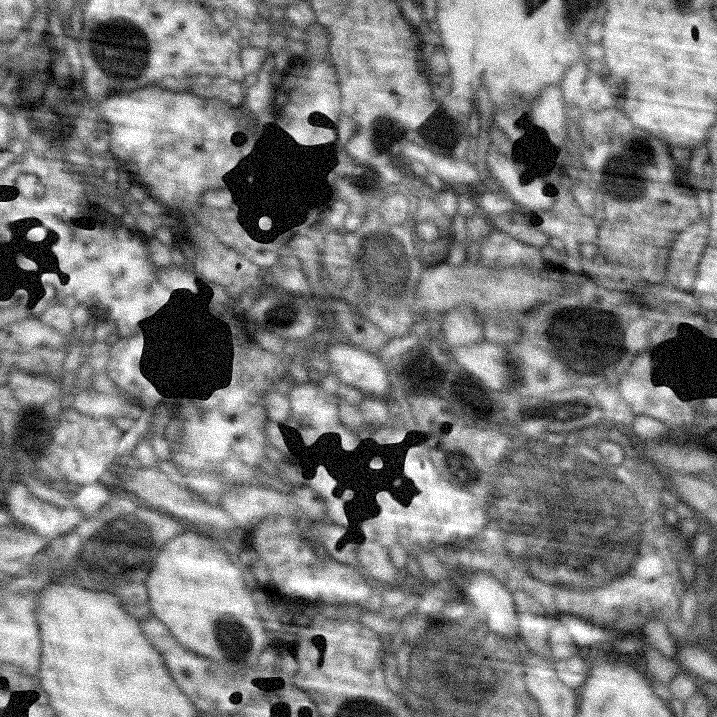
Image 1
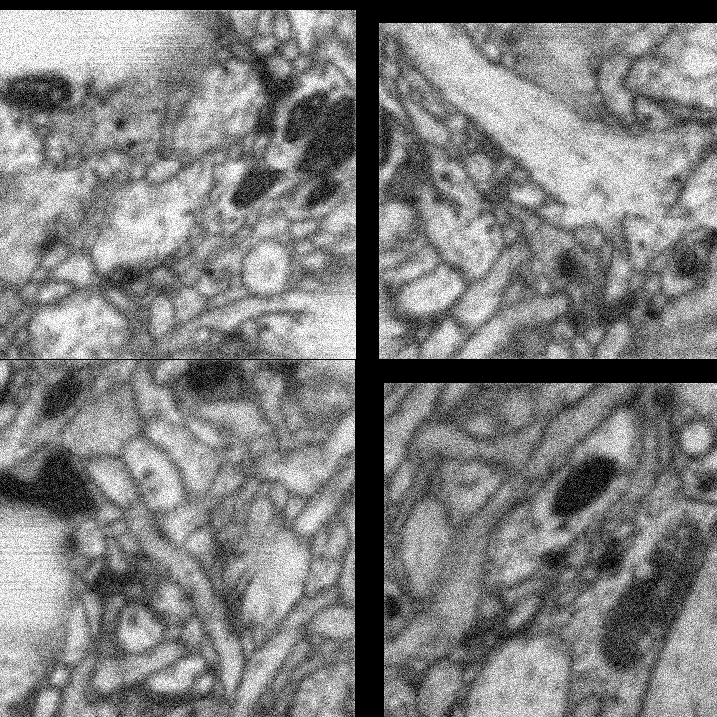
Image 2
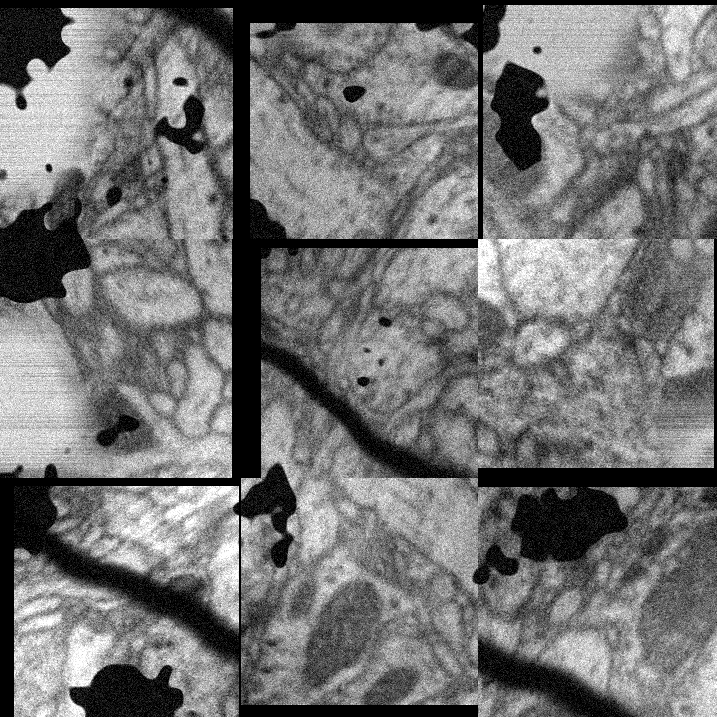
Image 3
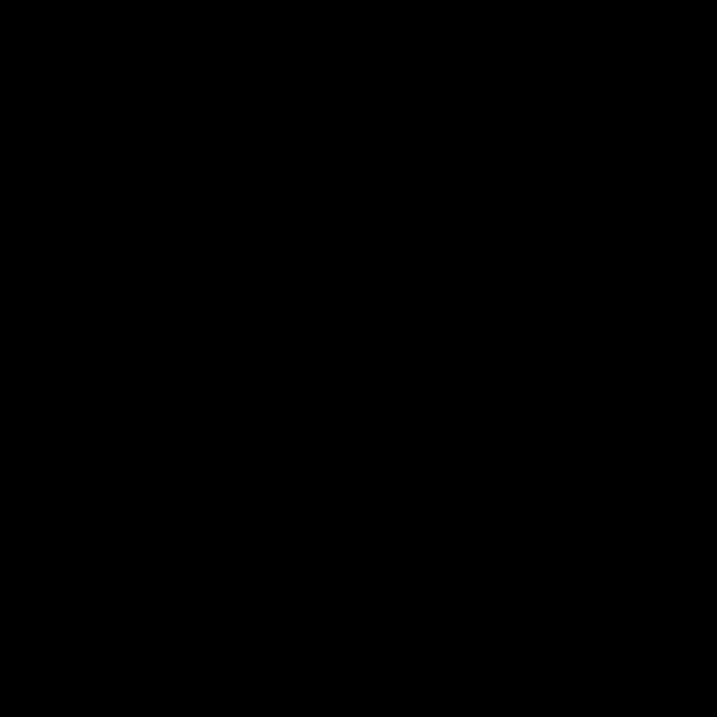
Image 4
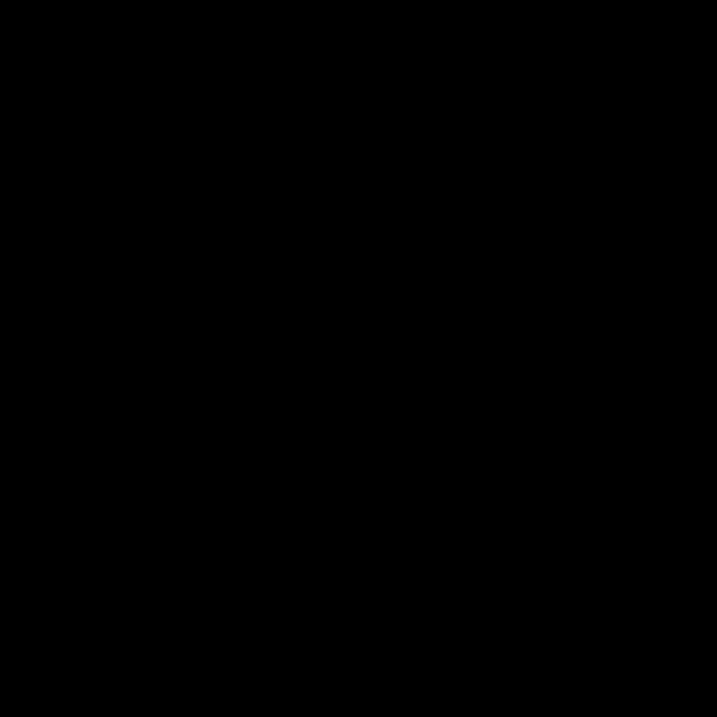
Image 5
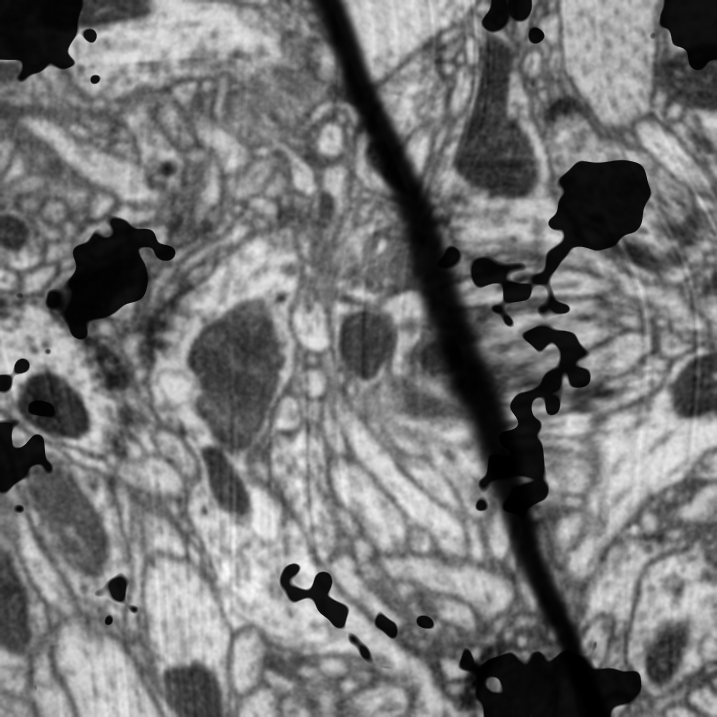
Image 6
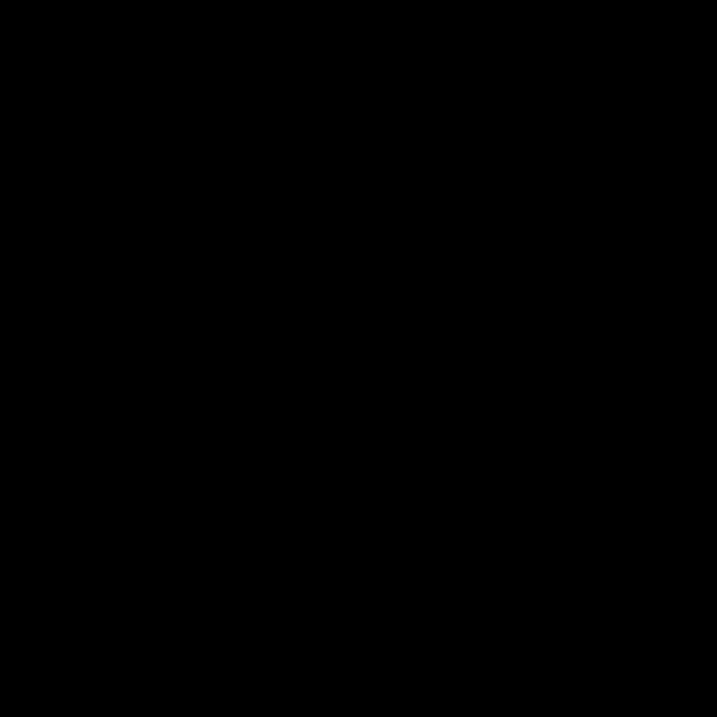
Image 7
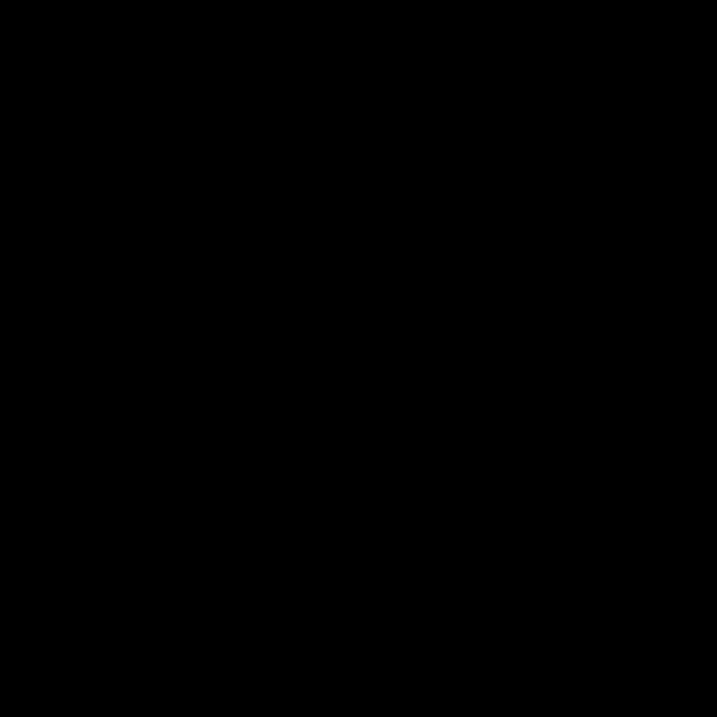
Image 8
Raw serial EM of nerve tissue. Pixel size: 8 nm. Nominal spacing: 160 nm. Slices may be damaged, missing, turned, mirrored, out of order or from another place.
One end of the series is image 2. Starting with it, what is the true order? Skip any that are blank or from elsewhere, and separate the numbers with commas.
2, 3, 6, 1

